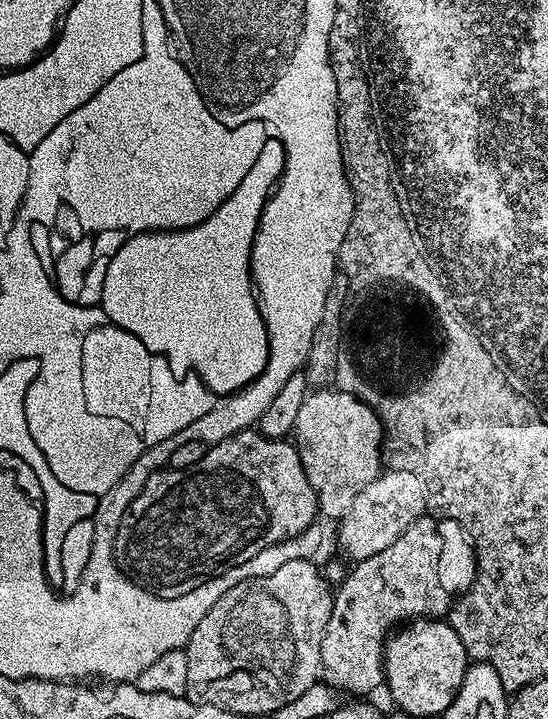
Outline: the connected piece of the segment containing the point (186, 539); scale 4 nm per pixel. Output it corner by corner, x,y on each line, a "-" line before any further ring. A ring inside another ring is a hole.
249,430
215,441
209,448
212,449
187,466
176,466
180,468
173,472
161,470
151,476
138,498
130,502
118,526
114,542
116,565
140,588
164,600
190,594
190,590
202,586
212,576
254,558
258,550
299,536
318,516
316,495
306,478
306,470
302,470
295,443

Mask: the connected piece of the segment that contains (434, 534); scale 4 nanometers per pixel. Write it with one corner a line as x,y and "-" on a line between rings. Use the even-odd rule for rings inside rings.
425,514
419,520
414,521
398,538
394,538
394,542
390,542
390,546
386,546
386,550
381,550
380,553
374,554
374,558
366,558
359,561
355,565
356,568
347,573
344,579
340,581
335,589
332,598
332,613
330,614
330,622
326,622
326,630
322,638
322,662
320,670
322,680
325,684
331,684
333,688
341,693
353,692
351,695
356,698
364,698
372,692
376,687
381,687
384,684
384,645
386,637
390,630
395,629
401,622
411,621
413,618
440,618
447,613
450,605
455,601
456,597
467,592
472,587
472,577
474,575
474,549
472,542
468,538
468,533
464,527
453,520
445,520
443,518
436,519
431,515

